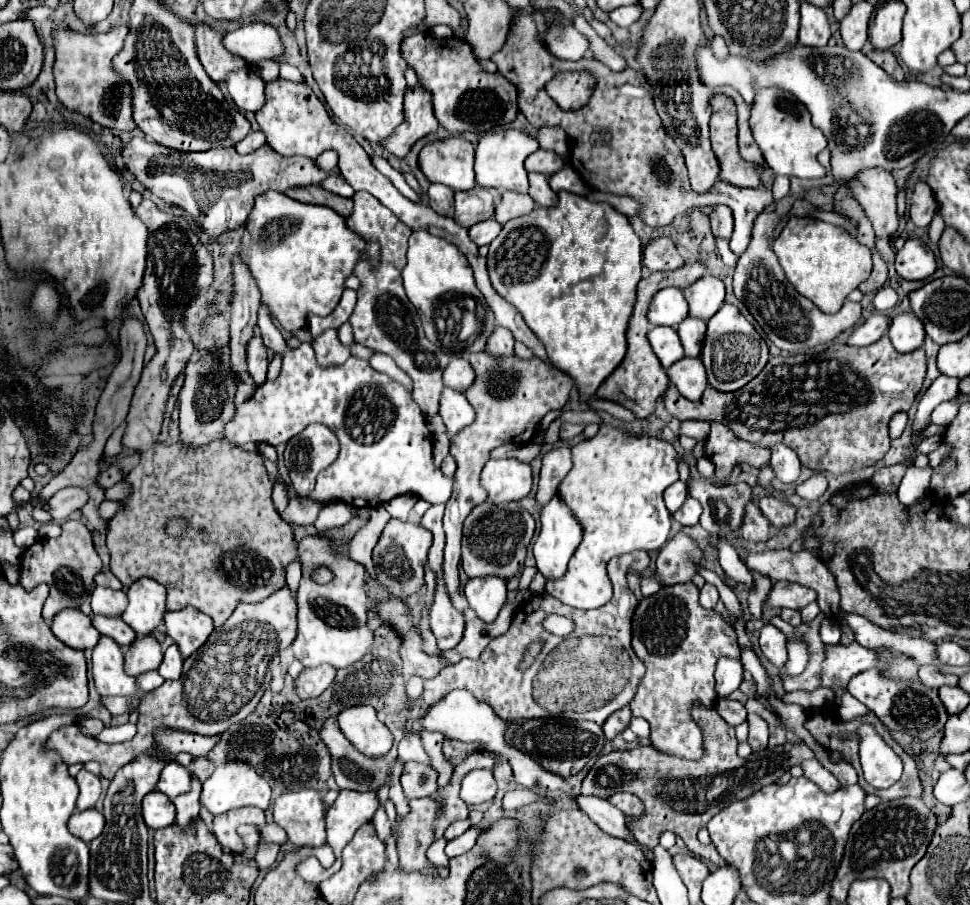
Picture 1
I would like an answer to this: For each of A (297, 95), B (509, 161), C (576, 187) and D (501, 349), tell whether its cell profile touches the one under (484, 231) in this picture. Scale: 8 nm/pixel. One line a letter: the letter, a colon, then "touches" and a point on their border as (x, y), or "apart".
A: touches (471, 239)
B: apart
C: apart
D: apart

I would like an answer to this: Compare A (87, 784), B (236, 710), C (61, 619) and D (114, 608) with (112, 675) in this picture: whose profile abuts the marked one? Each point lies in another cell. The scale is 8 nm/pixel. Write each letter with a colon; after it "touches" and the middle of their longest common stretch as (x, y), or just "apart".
A: apart
B: touches (139, 701)
C: touches (96, 642)
D: apart

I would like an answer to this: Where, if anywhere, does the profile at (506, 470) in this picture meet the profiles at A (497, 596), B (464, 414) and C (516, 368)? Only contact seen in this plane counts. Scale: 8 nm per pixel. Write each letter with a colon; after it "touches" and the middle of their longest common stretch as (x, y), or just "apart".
A: apart
B: apart
C: touches (480, 482)

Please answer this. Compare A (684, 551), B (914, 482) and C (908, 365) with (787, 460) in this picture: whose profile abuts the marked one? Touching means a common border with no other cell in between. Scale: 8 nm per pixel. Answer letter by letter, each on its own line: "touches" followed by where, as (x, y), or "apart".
A: apart
B: apart
C: touches (790, 449)

